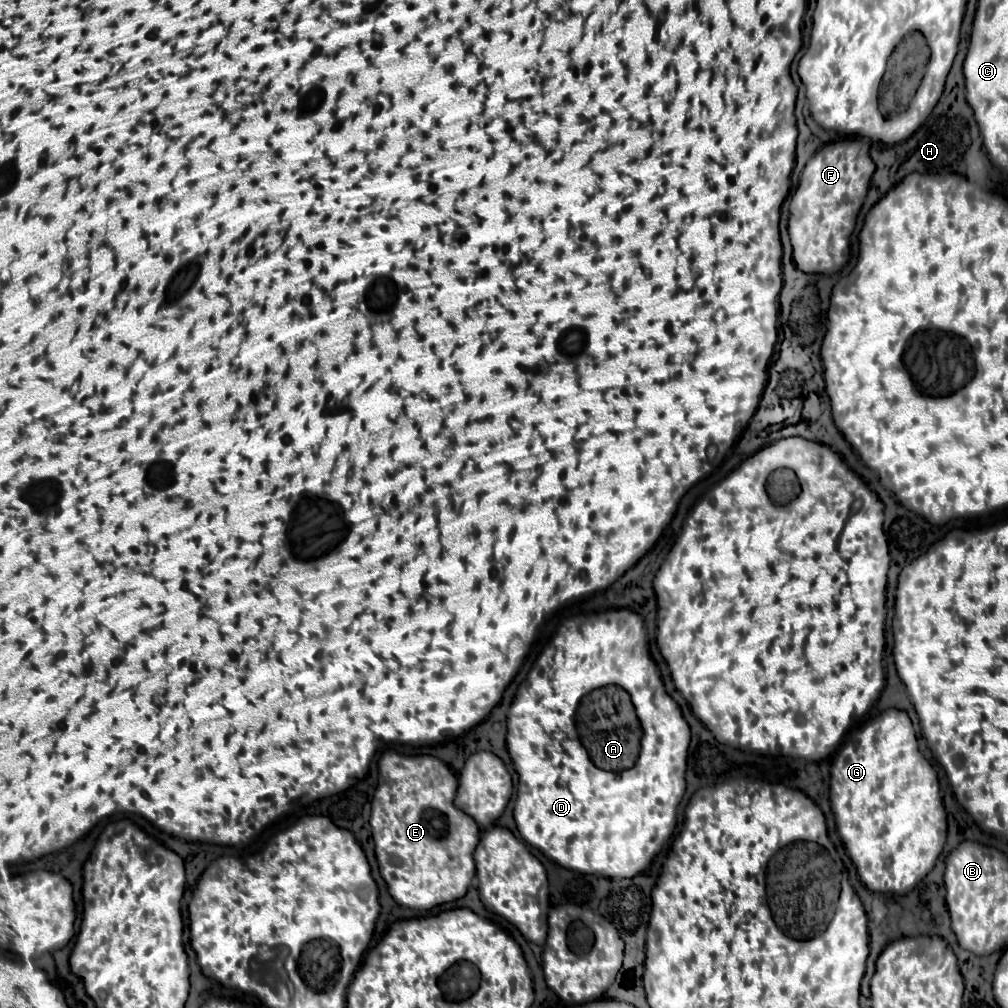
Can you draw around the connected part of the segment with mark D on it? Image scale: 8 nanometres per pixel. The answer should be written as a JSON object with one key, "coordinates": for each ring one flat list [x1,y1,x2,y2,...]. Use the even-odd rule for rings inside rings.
{"coordinates":[[607,610,607,612,599,612,599,614,589,614,589,616,571,616,565,619,558,628,549,644,543,650,543,654,538,657,535,666,531,668,531,672,527,674,525,682,519,686,515,700,509,708,509,716,507,716,507,750,511,754,513,766,519,774,519,802,515,800,515,822,517,828,523,836,525,842,529,842,531,846,535,846,537,850,541,850,547,858,555,860,559,866,581,872,581,874,601,874,603,878,635,878,639,876,655,858,655,854,663,848,663,844,671,838,675,824,677,824,677,806,685,794,685,768,687,768,687,748,689,748,689,726,679,710,679,706,675,704,675,700,665,692,665,686,661,682,659,670,655,666,655,662,649,656,647,650,647,636,645,636,645,628,643,628,643,618,637,612,631,610],[603,686,621,686,625,688,635,704,638,718,643,729,643,737,641,739,641,752,635,765,619,773,601,770,592,763,587,750,579,741,579,736,575,736,575,710,579,700,589,694,591,690,603,688]]}

